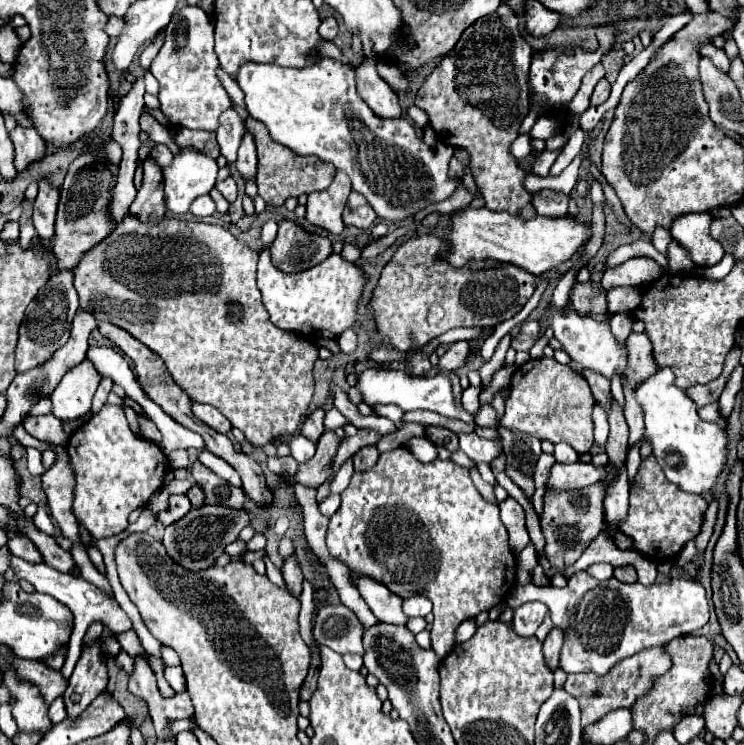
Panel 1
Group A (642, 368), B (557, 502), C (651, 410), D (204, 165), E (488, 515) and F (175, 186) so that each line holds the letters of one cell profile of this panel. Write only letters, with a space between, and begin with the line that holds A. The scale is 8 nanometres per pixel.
A
B
C
D F
E

